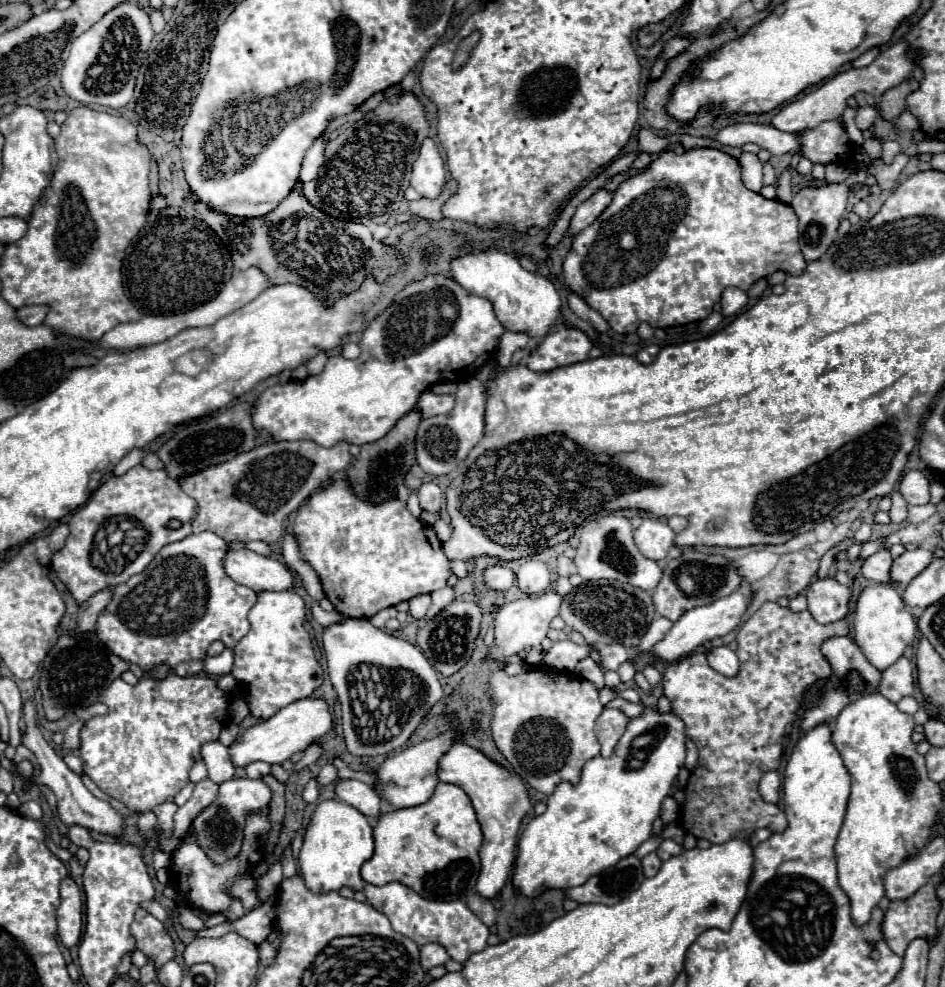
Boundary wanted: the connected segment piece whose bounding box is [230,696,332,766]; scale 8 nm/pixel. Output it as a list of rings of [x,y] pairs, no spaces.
[[[302,698],[296,700],[282,710],[278,710],[272,718],[250,726],[240,740],[230,746],[230,756],[234,766],[246,766],[250,762],[266,762],[266,764],[282,764],[290,760],[296,752],[304,752],[310,744],[320,740],[324,734],[332,730],[332,712],[324,698]]]

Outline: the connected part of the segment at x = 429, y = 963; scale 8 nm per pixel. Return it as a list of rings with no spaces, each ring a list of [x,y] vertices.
[[[424,944],[420,948],[420,966],[424,966],[426,970],[434,966],[442,966],[446,960],[448,960],[448,954],[440,944]]]

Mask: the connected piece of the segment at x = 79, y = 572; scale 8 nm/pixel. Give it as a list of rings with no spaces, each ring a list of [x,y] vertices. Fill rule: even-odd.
[[[134,466],[126,474],[112,476],[108,482],[104,482],[90,496],[90,500],[72,514],[68,522],[70,536],[66,538],[66,546],[52,556],[52,568],[56,570],[58,578],[68,586],[76,602],[82,604],[104,586],[116,586],[116,584],[126,582],[134,574],[140,574],[162,546],[186,538],[190,534],[190,522],[196,514],[196,508],[198,508],[196,500],[184,494],[178,482],[174,478],[168,478],[164,470],[148,470],[144,466]],[[120,514],[140,518],[140,522],[144,522],[144,528],[148,530],[148,546],[144,546],[144,550],[136,554],[132,562],[124,562],[120,570],[96,570],[96,566],[92,566],[92,538],[96,530],[100,528],[100,522],[104,522],[104,518],[114,518]],[[172,518],[180,520],[182,526],[176,530],[168,528],[168,522]]]

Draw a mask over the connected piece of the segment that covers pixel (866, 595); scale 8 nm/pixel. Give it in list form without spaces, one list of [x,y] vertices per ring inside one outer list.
[[[874,584],[874,586],[866,586],[858,598],[854,632],[856,632],[856,644],[860,646],[866,660],[882,672],[904,654],[908,644],[914,642],[916,620],[910,608],[902,602],[902,596],[896,588],[888,584]]]

